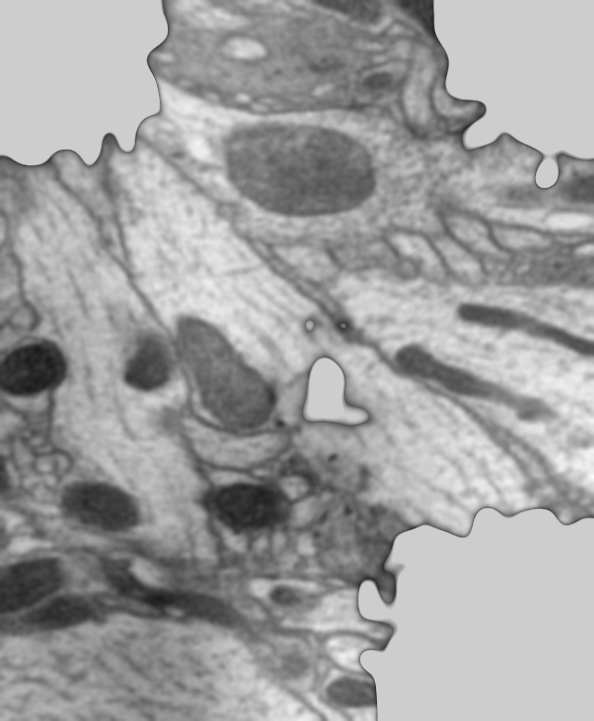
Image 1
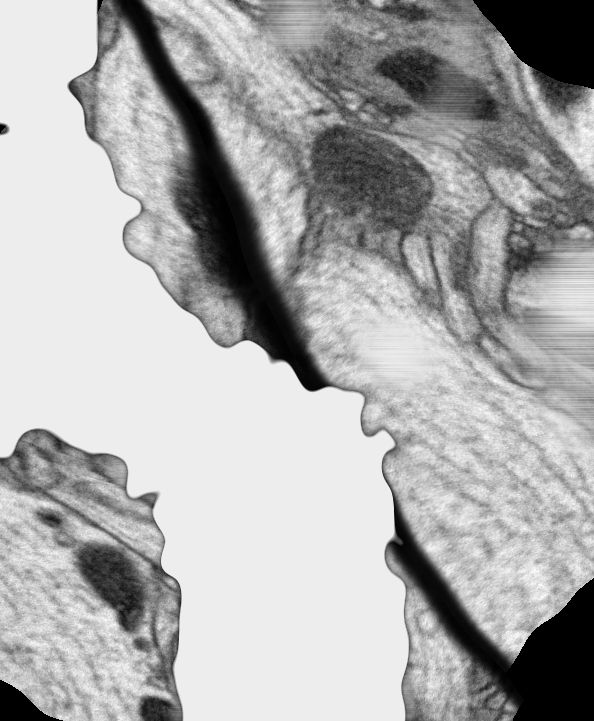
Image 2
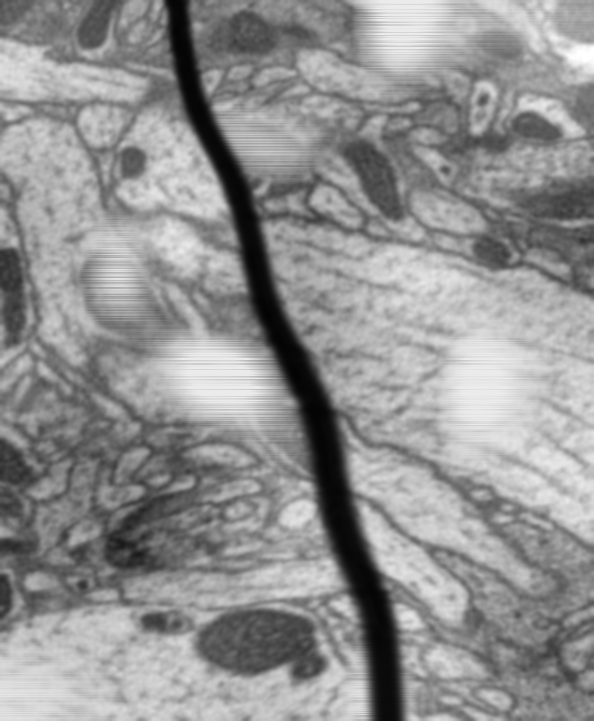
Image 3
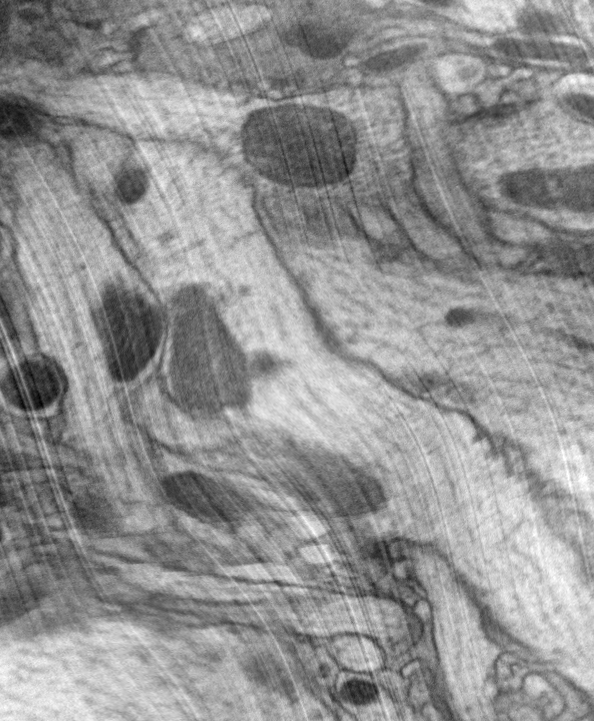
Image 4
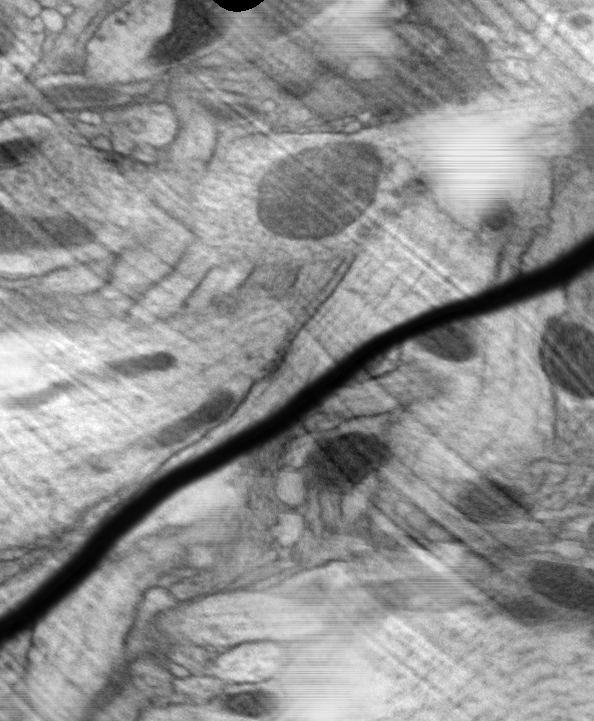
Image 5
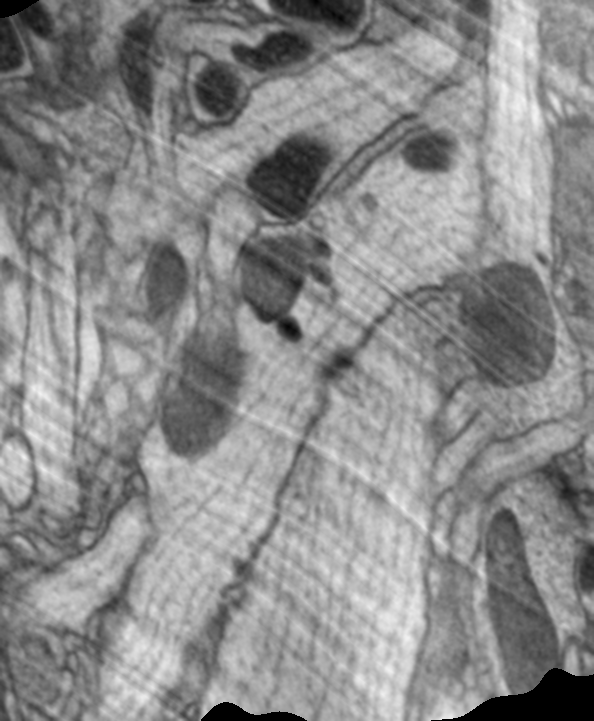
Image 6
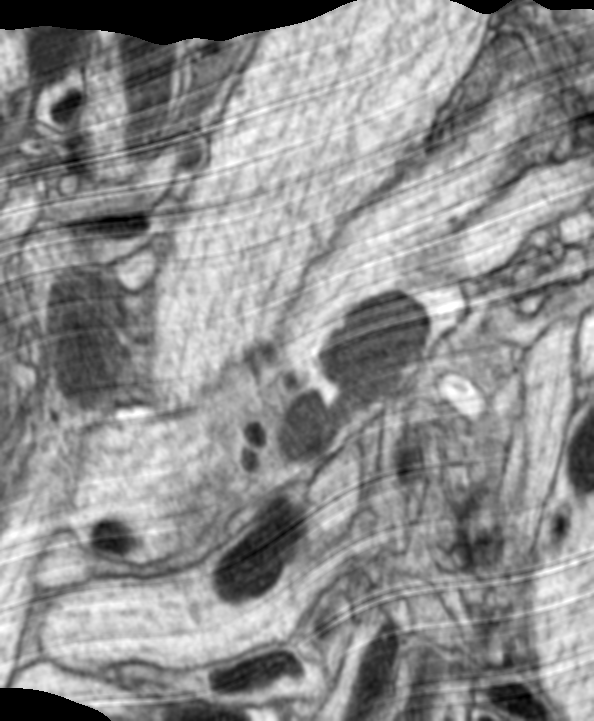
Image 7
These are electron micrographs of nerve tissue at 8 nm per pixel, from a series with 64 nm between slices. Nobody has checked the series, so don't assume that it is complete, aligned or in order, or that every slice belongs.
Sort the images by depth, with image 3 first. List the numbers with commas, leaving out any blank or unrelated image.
3, 7, 2, 6, 4, 5, 1

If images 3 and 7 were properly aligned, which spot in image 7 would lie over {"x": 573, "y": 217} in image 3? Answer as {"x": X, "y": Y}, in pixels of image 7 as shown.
{"x": 167, "y": 84}

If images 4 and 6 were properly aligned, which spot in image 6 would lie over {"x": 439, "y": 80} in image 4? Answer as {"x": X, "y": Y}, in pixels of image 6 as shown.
{"x": 593, "y": 436}

